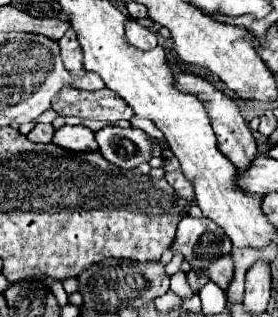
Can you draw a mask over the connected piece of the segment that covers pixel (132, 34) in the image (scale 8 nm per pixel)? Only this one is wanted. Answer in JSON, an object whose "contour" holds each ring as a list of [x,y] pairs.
{"contour":[[[131,19],[131,23],[127,23],[127,31],[125,31],[125,37],[127,41],[133,45],[133,47],[139,47],[139,49],[155,49],[158,45],[157,35],[145,27],[141,27],[137,21]]]}

